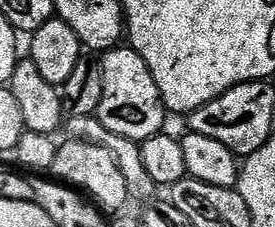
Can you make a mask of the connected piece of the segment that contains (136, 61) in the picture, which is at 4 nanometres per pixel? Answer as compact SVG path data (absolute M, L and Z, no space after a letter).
M116 47L102 54L101 64L105 79L97 114L101 127L113 131L113 135L121 135L140 143L164 132L166 125L163 124L169 118L169 111L163 106L161 91L157 91L157 83L153 83L153 75L145 59L141 59L141 55L137 55L133 48Z

